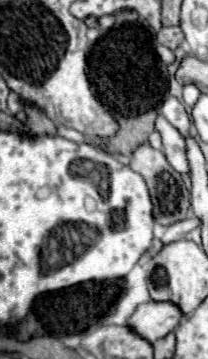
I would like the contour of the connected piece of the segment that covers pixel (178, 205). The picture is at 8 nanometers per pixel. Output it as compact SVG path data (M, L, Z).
M140 144L132 152L132 156L130 156L130 168L134 172L142 174L142 178L148 184L148 190L150 190L150 196L152 196L152 202L154 202L156 222L160 222L160 224L174 224L174 222L186 218L188 206L190 206L190 192L184 186L182 176L168 164L168 160L166 160L162 150L152 148L150 144Z

